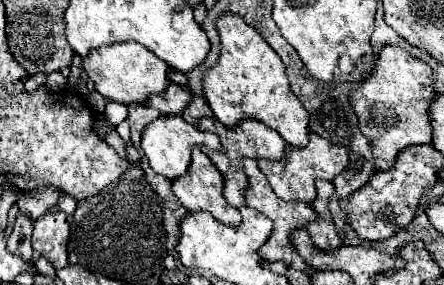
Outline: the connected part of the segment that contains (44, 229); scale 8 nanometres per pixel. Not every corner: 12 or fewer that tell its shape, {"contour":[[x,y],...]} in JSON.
{"contour":[[71,215],[35,219],[31,243],[55,269],[67,267]]}

